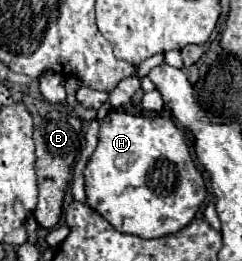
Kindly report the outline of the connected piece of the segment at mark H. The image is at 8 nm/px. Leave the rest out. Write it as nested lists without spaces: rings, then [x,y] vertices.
[[[106,115],[84,177],[86,203],[118,231],[146,239],[180,231],[194,219],[206,197],[206,185],[190,155],[184,131],[168,117]]]

